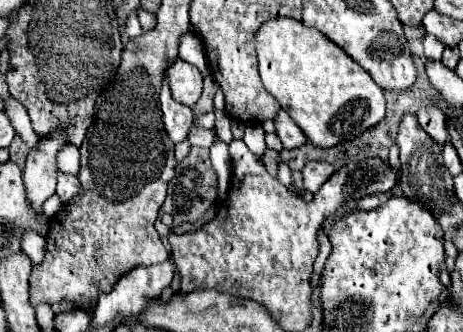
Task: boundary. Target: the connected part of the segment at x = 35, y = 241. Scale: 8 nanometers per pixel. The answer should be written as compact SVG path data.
M24 233L24 241L22 241L22 251L30 257L32 267L38 267L44 261L44 253L46 253L46 239L36 235L36 233Z

